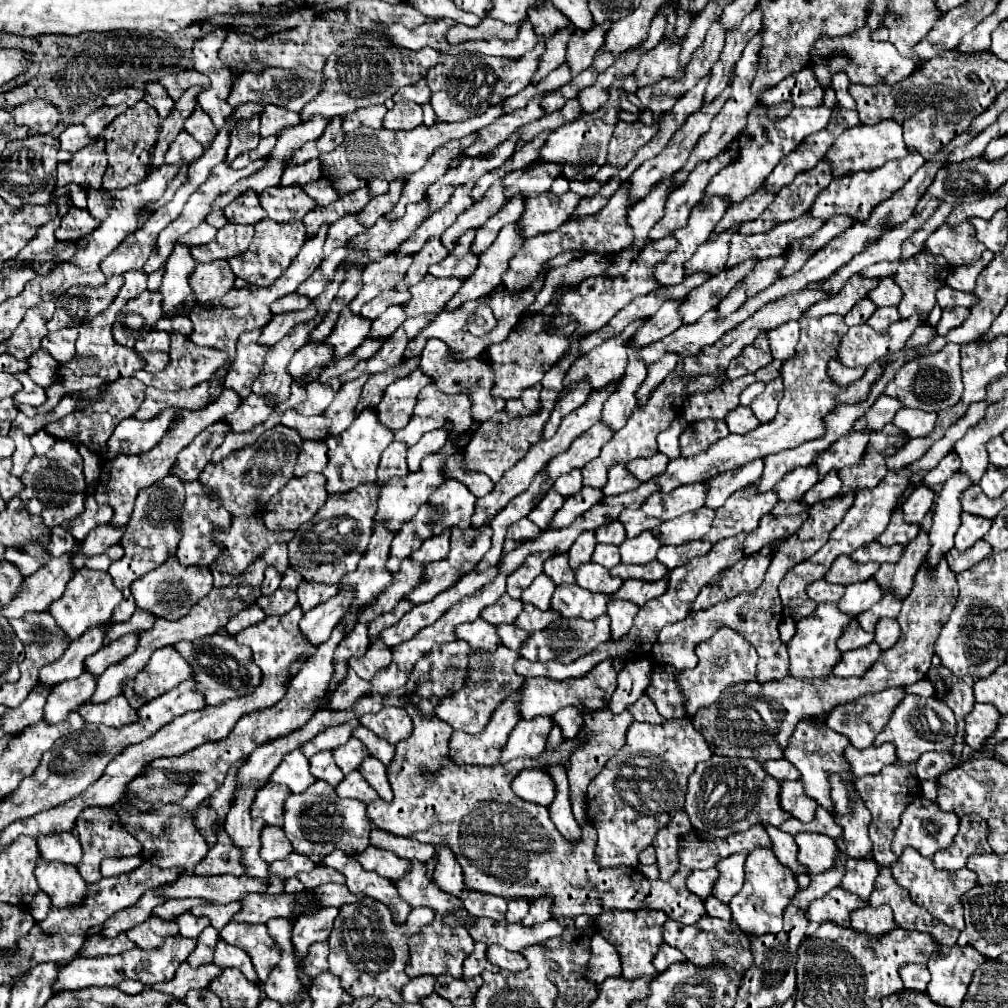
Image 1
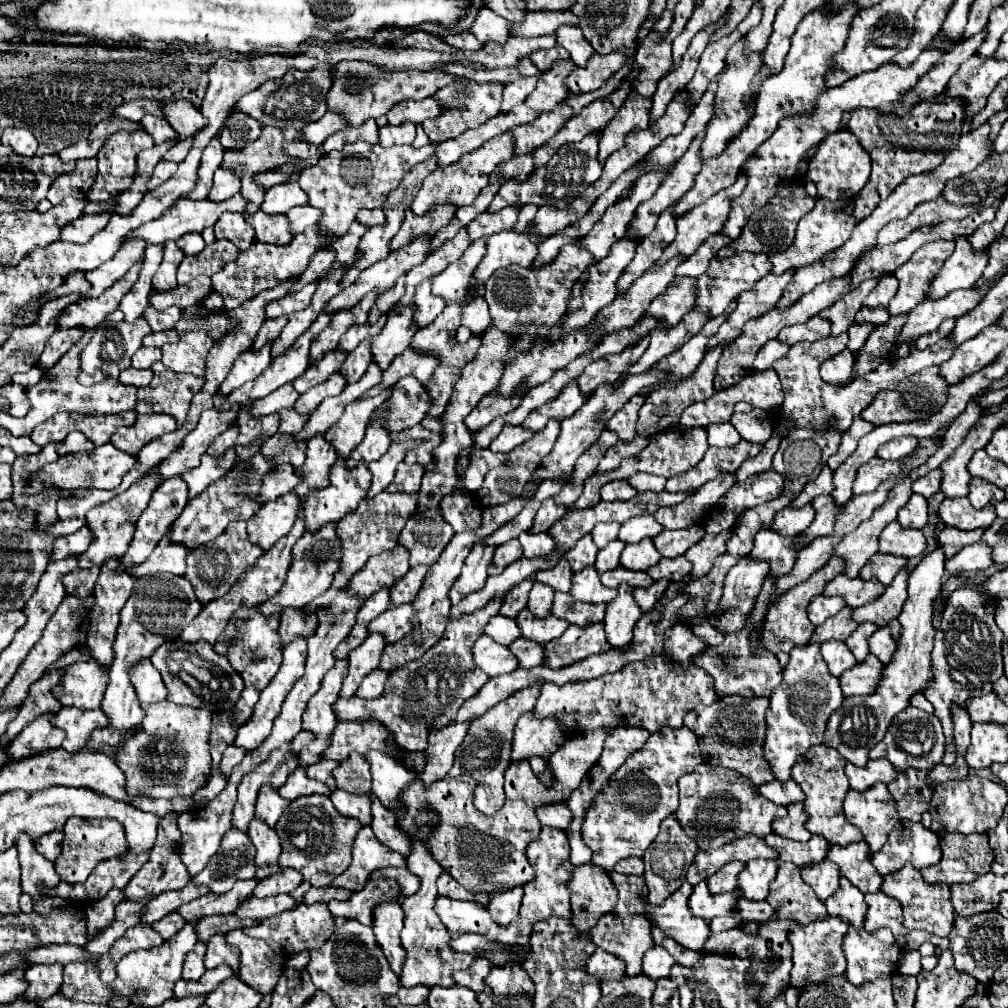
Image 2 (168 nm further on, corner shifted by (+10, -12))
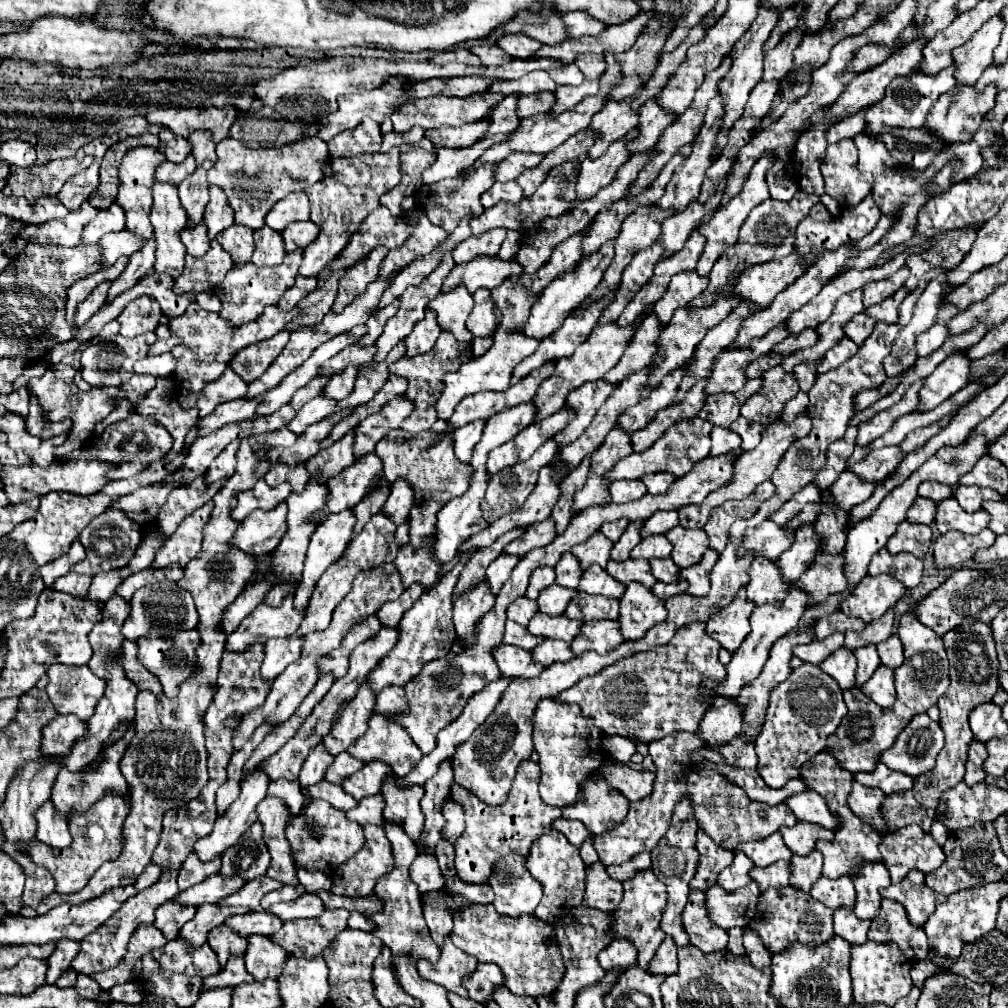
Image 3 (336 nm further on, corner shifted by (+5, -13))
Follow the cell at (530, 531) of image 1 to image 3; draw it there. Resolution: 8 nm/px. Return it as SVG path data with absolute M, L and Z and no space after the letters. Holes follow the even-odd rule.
M502 554L500 558L496 558L496 560L488 566L486 582L488 582L490 592L492 592L494 596L498 596L498 592L500 592L504 580L508 580L508 576L510 576L510 572L512 572L514 566L516 566L516 556L504 556L504 554Z

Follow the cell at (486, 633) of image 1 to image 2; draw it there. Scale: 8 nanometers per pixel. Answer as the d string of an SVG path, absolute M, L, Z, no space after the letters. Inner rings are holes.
M481 635L475 643L473 643L473 661L475 665L485 671L489 677L495 675L503 675L503 673L511 673L517 669L515 663L515 655L511 655L511 651L499 643L495 643L491 637Z

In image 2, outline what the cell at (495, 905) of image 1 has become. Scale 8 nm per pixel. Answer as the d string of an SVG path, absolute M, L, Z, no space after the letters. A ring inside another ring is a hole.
M445 871L441 873L441 877L439 877L439 881L437 881L437 889L439 889L441 895L447 895L447 897L451 897L451 899L467 899L467 901L475 901L475 903L479 903L479 905L483 905L483 907L485 907L485 903L489 901L485 895L473 895L473 893L465 891L465 889L463 889L453 877L449 877Z

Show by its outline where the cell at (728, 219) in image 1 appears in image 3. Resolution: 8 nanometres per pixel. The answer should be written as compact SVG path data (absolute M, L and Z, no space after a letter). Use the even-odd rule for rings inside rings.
M680 272L672 278L668 292L654 304L652 312L660 320L660 326L668 324L674 310L680 306L686 306L690 300L694 300L698 294L704 292L708 286L708 278L696 276L696 272Z

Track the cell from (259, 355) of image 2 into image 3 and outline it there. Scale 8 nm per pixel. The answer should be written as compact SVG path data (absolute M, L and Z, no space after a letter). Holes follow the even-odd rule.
M226 368L224 374L212 384L208 384L202 392L180 390L178 402L180 402L180 408L184 410L198 408L198 414L202 418L202 416L208 416L208 412L212 412L218 404L244 398L246 390L248 390L248 384L242 382L242 378L236 376L236 372L232 372L232 368Z

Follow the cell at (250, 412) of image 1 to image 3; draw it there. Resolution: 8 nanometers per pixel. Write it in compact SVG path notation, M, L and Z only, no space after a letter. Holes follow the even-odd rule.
M232 442L224 452L220 452L220 456L212 462L212 466L208 468L208 472L204 474L204 484L212 486L214 482L218 480L224 480L224 478L230 478L236 470L236 452L240 448L240 442Z

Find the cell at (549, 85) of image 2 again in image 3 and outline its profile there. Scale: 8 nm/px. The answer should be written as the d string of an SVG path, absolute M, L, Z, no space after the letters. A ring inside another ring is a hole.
M550 92L532 94L532 96L520 96L518 98L518 106L516 106L516 114L520 118L546 114L552 108L552 100L554 100L554 94L550 94Z

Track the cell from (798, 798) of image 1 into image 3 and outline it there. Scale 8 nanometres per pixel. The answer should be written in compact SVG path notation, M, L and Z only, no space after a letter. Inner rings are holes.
M796 822L792 828L780 828L780 834L784 838L784 844L798 856L808 856L816 840L834 840L834 832L828 832L826 828L820 828L818 824L808 824L808 822Z

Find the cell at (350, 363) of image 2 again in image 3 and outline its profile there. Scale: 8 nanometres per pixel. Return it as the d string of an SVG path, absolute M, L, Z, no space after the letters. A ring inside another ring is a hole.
M348 368L348 372L342 372L342 376L332 376L332 380L324 388L324 396L332 398L332 400L346 398L354 388L356 376L358 376L356 368Z

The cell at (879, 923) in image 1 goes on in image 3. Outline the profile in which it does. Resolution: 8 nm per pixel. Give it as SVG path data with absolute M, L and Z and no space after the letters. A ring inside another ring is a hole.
M868 940L866 944L852 948L850 974L852 974L854 1002L860 1006L870 1006L870 1004L894 1006L900 998L904 998L912 990L910 968L912 962L900 952L896 944L876 944Z

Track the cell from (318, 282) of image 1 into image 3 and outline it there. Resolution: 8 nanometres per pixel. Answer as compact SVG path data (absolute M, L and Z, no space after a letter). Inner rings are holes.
M196 302L190 304L182 316L170 320L172 336L182 338L182 344L172 348L172 356L178 362L174 372L174 382L180 388L200 392L204 388L204 382L212 382L222 374L220 366L216 366L218 362L228 364L238 350L272 338L276 332L284 328L284 324L288 324L288 320L294 320L294 318L296 318L296 308L290 312L280 312L280 308L268 308L268 312L260 316L260 320L252 320L252 324L244 324L244 328L230 328L230 324L220 320L216 312L206 312Z

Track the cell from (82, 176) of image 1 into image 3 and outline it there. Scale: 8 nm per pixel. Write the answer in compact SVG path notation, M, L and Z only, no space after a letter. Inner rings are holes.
M94 162L92 166L88 166L86 170L76 174L74 178L70 178L62 186L62 190L58 192L58 200L68 210L76 210L76 208L80 208L82 202L88 200L92 190L98 188L98 182L100 182L100 178L98 178L98 162Z

